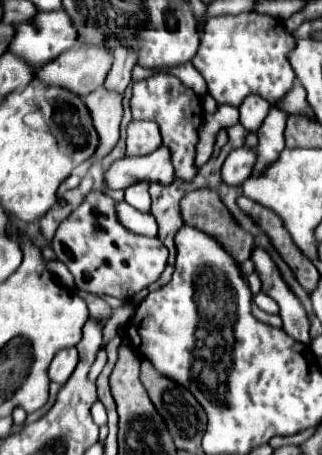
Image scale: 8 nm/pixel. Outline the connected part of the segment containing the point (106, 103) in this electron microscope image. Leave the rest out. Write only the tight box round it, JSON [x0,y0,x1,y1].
[83,87,123,161]

